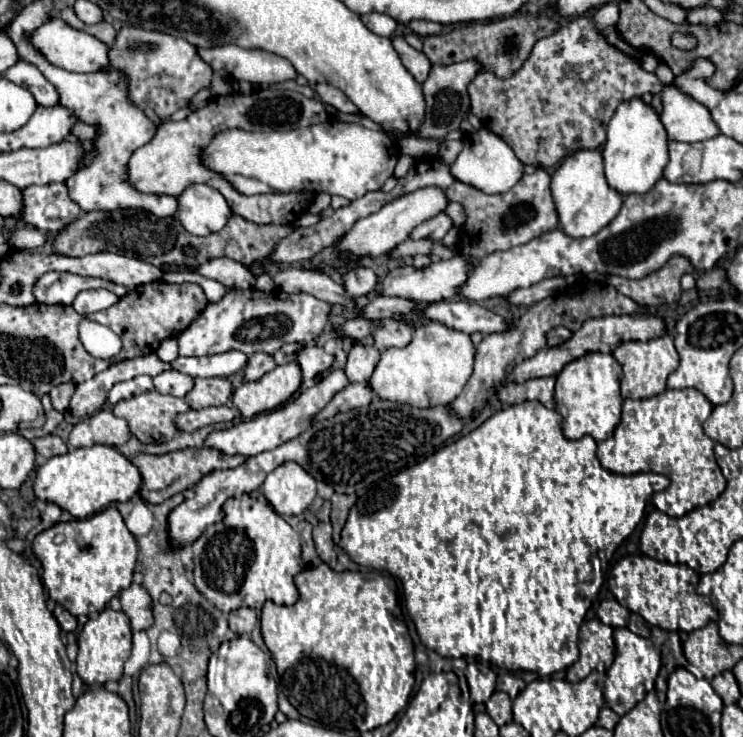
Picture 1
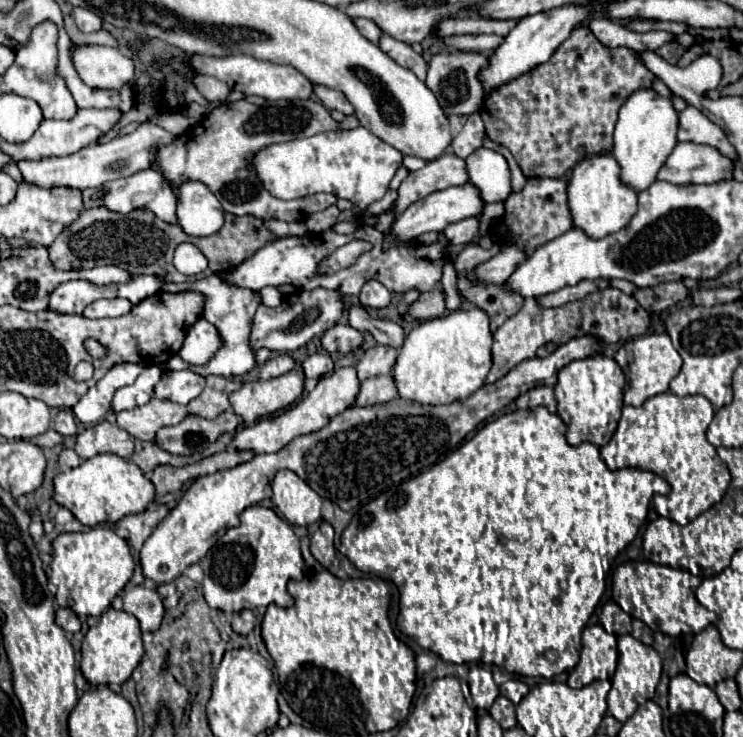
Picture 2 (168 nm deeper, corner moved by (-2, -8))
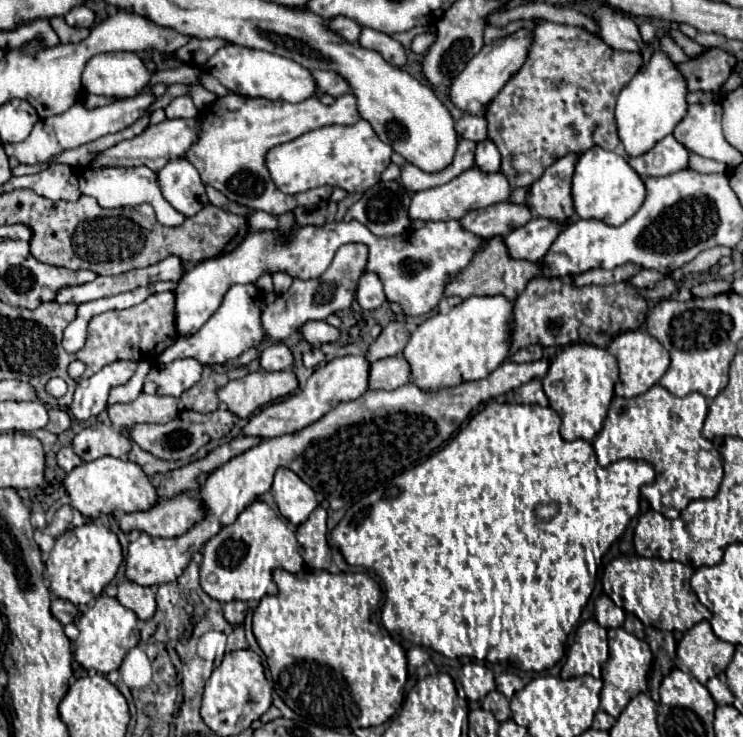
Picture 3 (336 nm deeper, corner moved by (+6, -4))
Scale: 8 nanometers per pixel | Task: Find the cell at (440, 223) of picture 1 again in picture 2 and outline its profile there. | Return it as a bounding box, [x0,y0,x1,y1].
[444,217,480,245]

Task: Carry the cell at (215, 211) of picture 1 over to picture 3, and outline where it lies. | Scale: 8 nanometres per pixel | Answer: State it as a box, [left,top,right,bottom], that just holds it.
[158,159,208,217]

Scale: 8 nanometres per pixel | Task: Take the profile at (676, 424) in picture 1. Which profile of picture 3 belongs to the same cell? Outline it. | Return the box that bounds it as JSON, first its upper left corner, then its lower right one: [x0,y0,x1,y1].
[592,385,722,519]

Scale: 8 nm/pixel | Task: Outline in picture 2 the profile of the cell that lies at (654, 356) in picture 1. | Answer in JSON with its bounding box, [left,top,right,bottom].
[614,333,682,405]

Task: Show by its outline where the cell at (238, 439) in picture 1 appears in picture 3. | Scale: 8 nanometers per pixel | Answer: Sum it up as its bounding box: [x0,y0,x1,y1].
[242,355,370,439]

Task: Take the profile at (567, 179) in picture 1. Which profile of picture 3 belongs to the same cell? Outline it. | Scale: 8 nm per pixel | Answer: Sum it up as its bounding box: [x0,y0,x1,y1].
[572,147,644,225]

